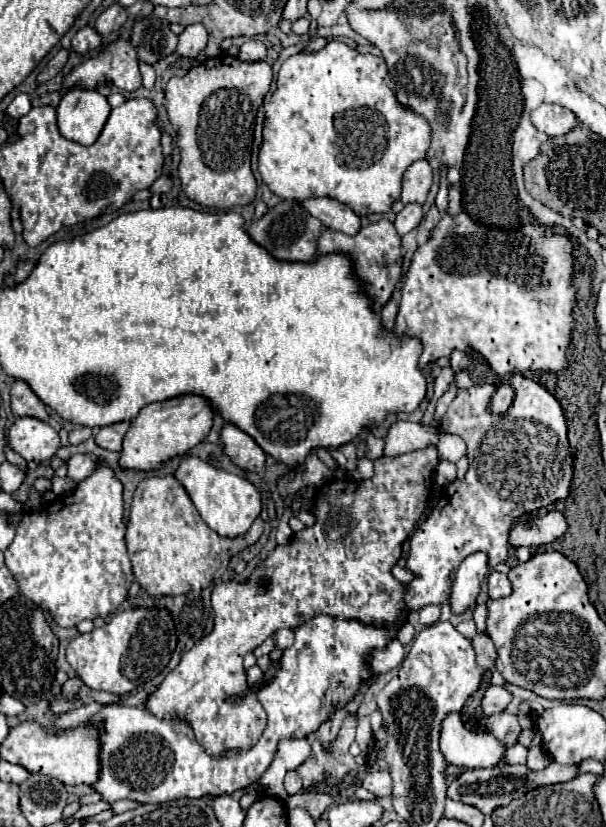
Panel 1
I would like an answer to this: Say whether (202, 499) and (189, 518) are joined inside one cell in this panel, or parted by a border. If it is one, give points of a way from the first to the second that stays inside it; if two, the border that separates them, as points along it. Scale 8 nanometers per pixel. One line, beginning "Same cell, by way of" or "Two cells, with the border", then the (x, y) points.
Two cells, with the border (174, 474), (175, 479), (185, 487), (185, 491), (189, 494), (193, 505), (197, 508), (203, 521), (213, 531), (228, 538), (244, 535)

